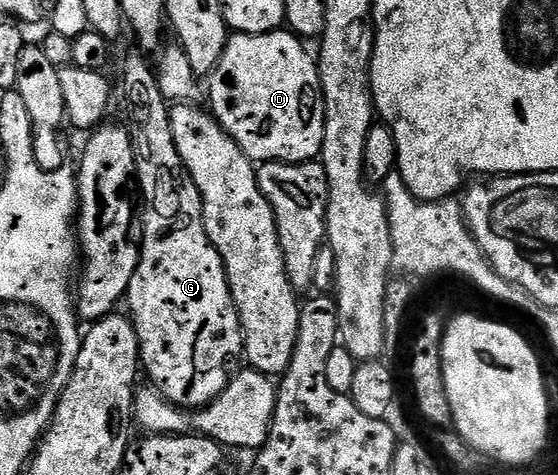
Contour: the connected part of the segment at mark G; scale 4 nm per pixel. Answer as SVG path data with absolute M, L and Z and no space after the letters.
M135 48L128 54L128 59L124 62L124 98L128 101L128 106L132 109L132 123L127 123L126 129L132 135L132 147L136 157L136 176L138 190L144 193L144 238L140 242L140 263L134 272L134 280L130 280L130 288L126 295L126 306L128 302L127 313L132 319L138 344L140 345L140 360L143 373L148 373L147 381L159 390L160 395L168 402L173 402L189 412L200 409L201 406L209 406L211 402L226 388L230 377L228 370L228 361L237 353L238 355L244 349L244 334L240 331L240 313L236 311L236 305L232 299L232 293L228 287L228 274L224 271L224 261L222 256L214 248L210 236L204 227L204 205L202 196L190 176L190 172L184 166L182 156L178 156L178 144L174 144L174 132L170 128L170 116L172 111L168 99L162 96L162 88L158 88L156 79L156 70L147 62L145 51Z

